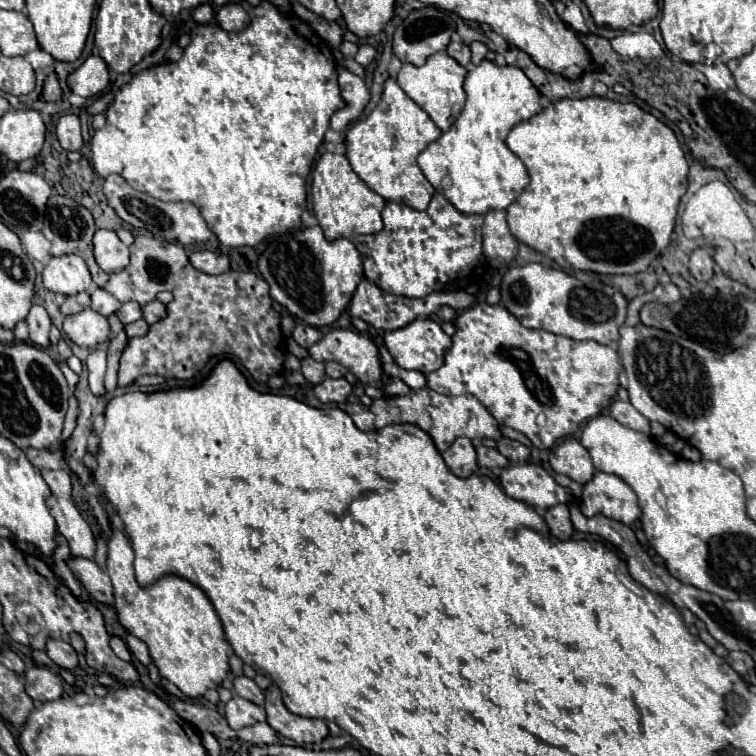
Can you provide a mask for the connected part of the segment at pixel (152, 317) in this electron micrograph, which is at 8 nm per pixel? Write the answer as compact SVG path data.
M151 301L143 307L143 319L153 325L157 321L161 321L163 317L167 317L167 307L161 301Z

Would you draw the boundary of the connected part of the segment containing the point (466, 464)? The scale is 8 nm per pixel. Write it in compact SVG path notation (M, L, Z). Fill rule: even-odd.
M467 437L455 439L453 445L447 451L443 451L441 455L443 455L447 467L451 469L451 473L457 477L469 477L479 471L477 453L473 449L471 439L467 439Z

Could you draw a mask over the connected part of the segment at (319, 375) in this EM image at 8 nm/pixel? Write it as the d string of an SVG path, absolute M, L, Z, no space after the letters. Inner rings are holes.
M311 357L301 361L301 373L307 379L307 383L313 385L313 387L325 381L325 365L315 361L315 359L311 359Z

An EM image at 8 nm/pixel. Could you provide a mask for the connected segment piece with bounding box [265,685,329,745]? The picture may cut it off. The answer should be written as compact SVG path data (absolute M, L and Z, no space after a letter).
M277 685L267 687L265 691L265 711L267 723L281 735L293 739L295 743L319 743L329 735L329 729L323 719L309 719L291 713L281 699L281 691Z

